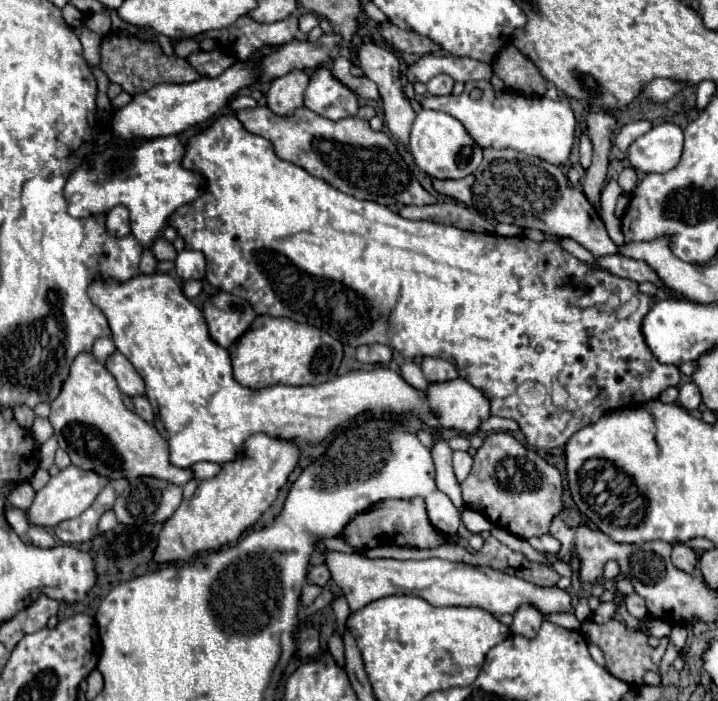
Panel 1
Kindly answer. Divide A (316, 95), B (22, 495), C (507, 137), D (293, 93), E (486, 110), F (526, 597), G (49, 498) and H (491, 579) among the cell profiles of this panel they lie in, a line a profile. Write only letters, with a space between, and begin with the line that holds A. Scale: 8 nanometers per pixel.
A
B
C E
D
F H
G

